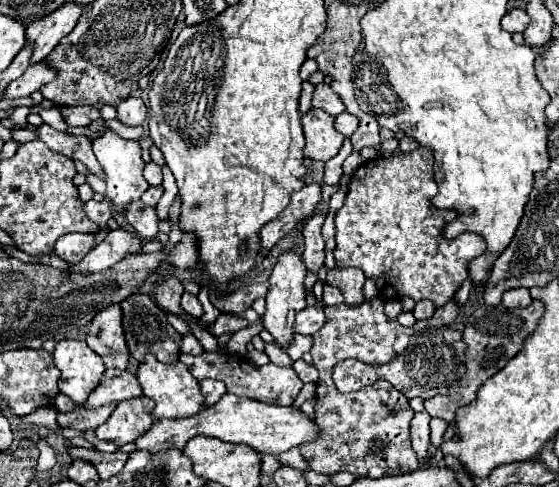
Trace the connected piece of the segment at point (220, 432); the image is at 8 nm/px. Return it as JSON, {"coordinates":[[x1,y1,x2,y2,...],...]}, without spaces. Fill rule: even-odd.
{"coordinates":[[225,394,215,406,201,408,199,414,193,414,187,418,177,418,177,420,155,420,153,426,145,434,141,434,141,438,135,440,135,446,137,446,137,450,147,450,149,454,169,450,169,448,183,450,185,444,197,434,213,436,223,442,247,444,257,452,275,456,293,446,301,446,305,442,315,440,317,426,301,410,285,408,285,406,277,406,277,404,263,404,263,402,257,402,251,398]]}

